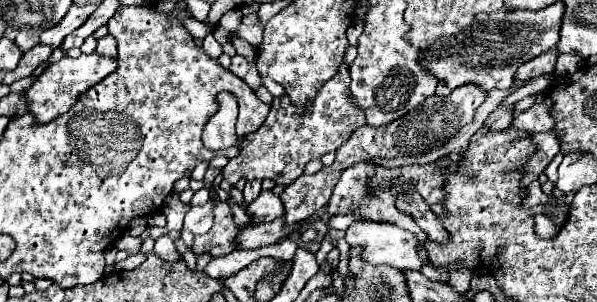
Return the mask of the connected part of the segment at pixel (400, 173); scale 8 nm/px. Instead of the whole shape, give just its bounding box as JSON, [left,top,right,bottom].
[327,159,459,261]

